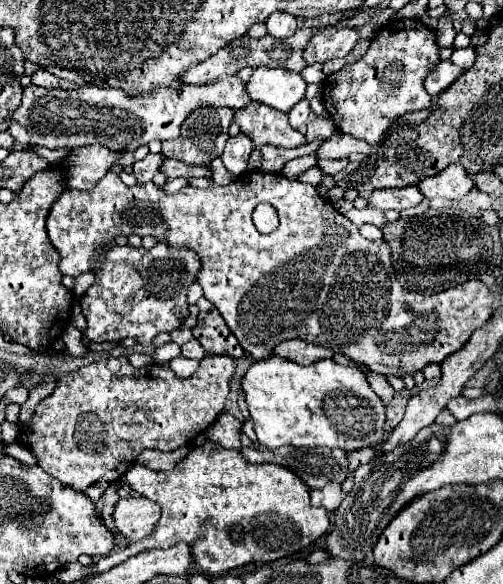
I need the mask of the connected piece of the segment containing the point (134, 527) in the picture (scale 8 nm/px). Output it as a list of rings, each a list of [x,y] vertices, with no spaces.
[[[145,497],[121,499],[113,513],[117,531],[129,543],[149,537],[155,529],[155,523],[159,521],[159,515],[161,515],[161,507]]]

